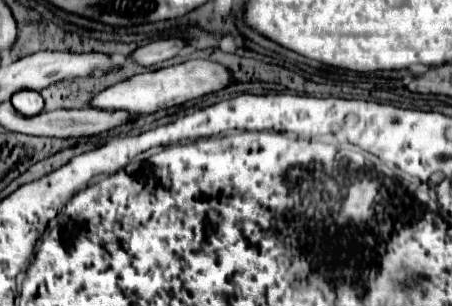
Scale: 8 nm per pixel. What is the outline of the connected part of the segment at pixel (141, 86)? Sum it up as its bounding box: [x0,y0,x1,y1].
[89,61,229,115]

